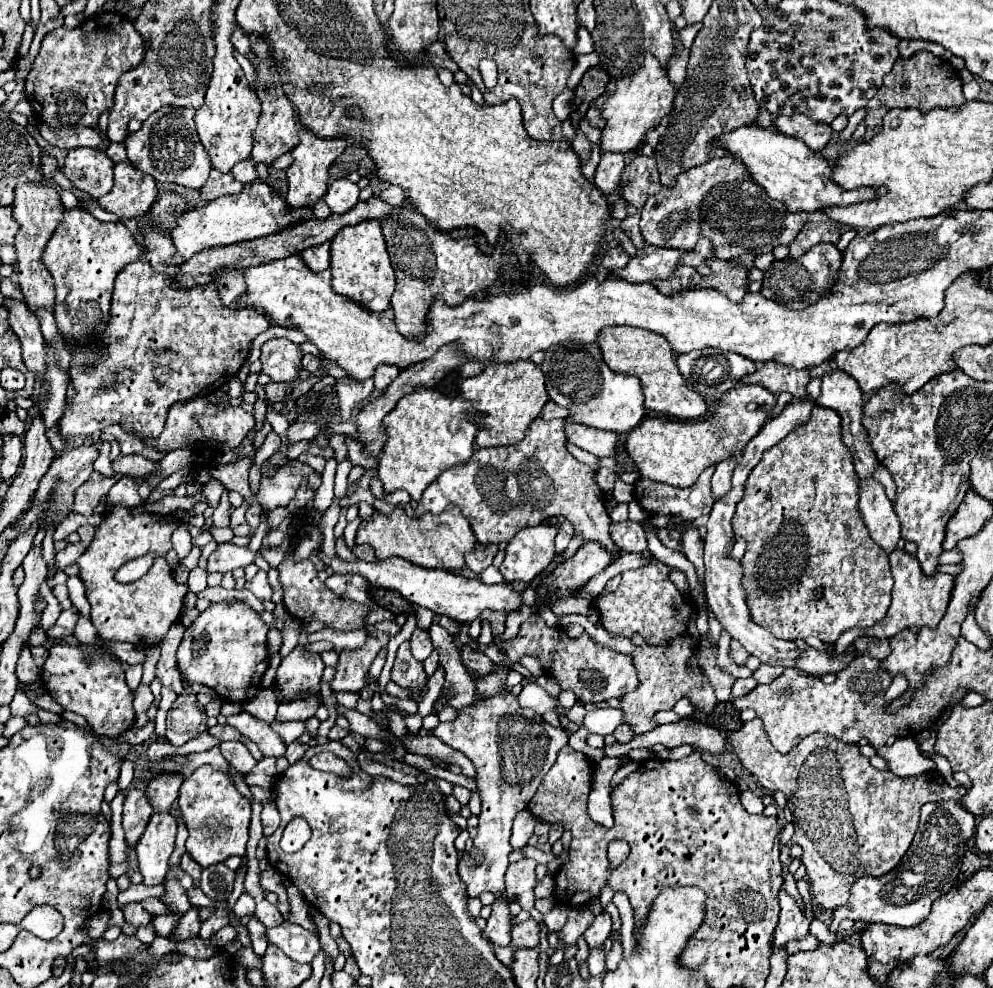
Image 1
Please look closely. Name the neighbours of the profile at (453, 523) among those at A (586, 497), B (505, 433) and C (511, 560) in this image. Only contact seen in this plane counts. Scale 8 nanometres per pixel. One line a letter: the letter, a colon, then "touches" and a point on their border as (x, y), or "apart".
A: touches (459, 510)
B: apart
C: apart

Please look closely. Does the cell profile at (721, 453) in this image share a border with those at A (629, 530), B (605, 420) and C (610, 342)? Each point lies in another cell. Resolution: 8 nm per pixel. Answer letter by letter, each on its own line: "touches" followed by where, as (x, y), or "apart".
A: apart
B: touches (635, 427)
C: touches (685, 420)

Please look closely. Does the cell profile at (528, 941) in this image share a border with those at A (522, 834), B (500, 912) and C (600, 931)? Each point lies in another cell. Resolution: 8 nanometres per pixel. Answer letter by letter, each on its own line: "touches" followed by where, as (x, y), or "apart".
A: apart
B: touches (510, 935)
C: apart

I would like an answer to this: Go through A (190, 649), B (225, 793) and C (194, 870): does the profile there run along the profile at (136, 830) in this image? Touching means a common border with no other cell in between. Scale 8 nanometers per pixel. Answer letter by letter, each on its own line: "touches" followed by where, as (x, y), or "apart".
A: apart
B: apart
C: apart

